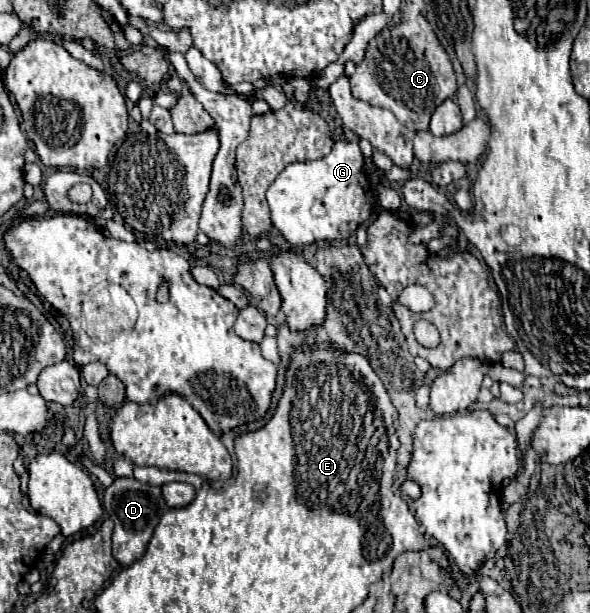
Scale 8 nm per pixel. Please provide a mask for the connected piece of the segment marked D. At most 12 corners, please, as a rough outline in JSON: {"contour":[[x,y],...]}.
{"contour":[[115,479],[103,507],[113,557],[143,557],[167,511],[159,487]]}

